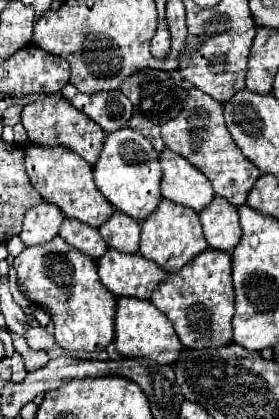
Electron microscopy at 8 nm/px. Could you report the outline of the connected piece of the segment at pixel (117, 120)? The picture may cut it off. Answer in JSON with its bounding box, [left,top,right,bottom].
[71,91,133,133]

